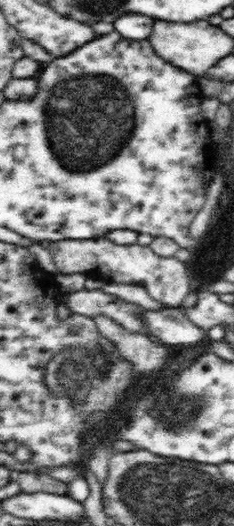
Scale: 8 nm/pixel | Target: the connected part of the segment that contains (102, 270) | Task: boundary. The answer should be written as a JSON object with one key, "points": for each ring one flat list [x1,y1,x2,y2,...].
{"points":[[110,239,59,240,46,243,58,273,82,272,89,278,102,278,106,283,135,284,144,286,148,294,166,307,180,307,182,300,190,294,190,276,186,266,176,258,162,258,149,245,121,245]]}

